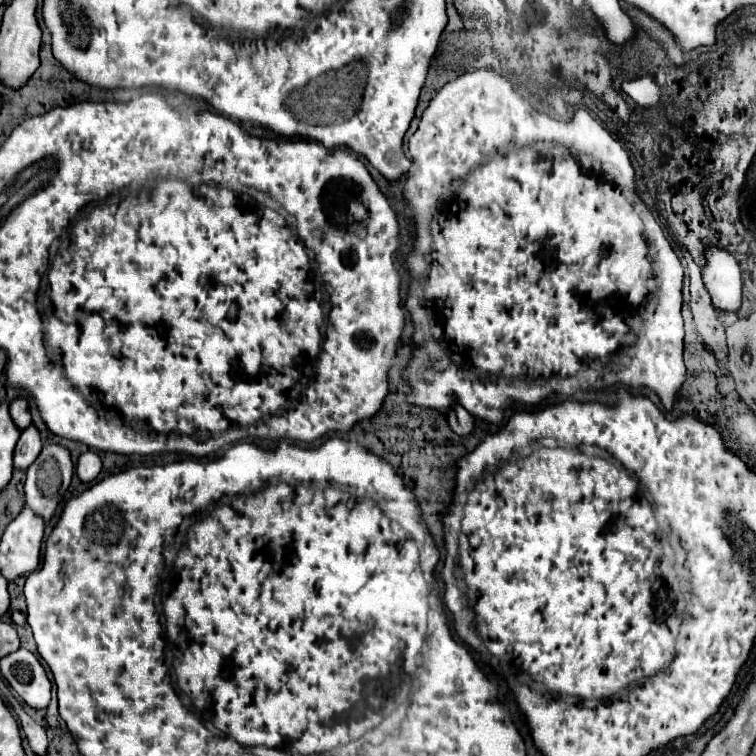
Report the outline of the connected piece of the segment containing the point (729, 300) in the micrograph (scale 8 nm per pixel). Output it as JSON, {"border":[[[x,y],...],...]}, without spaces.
{"border":[[[720,247],[706,249],[706,267],[702,269],[704,285],[716,309],[736,311],[742,301],[742,279],[738,261]]]}

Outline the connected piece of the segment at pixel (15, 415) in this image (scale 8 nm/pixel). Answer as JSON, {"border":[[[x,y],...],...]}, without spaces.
{"border":[[[16,399],[16,401],[12,401],[12,405],[10,405],[10,417],[12,417],[12,421],[14,421],[14,425],[22,431],[22,429],[26,429],[28,425],[30,425],[30,411],[28,411],[28,401],[26,399]]]}

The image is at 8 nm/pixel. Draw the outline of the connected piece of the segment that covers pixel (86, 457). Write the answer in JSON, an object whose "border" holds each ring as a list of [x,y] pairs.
{"border":[[[86,451],[86,453],[82,453],[80,459],[78,459],[76,475],[78,475],[78,479],[80,479],[82,483],[90,483],[90,481],[94,481],[94,479],[98,477],[100,469],[102,469],[100,457],[98,457],[96,453],[92,453],[92,451]]]}

